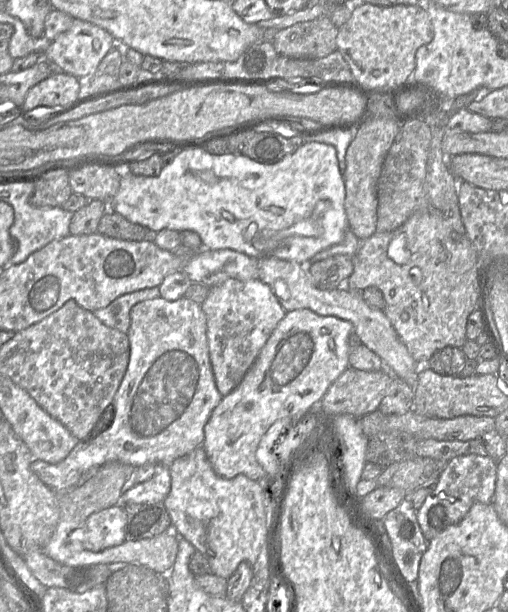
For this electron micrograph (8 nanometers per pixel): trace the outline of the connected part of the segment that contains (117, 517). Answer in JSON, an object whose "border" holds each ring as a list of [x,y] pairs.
{"border":[[[123,503],[91,514],[68,535],[68,548],[102,551],[125,541],[126,512]]]}

